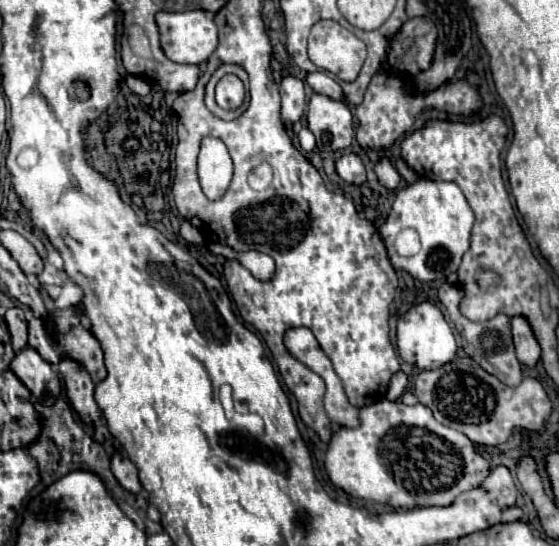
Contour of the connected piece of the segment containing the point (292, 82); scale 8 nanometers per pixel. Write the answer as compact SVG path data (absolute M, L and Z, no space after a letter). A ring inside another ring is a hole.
M284 77L280 81L280 95L282 95L282 119L284 121L298 121L302 117L306 99L304 99L304 83L298 77Z

